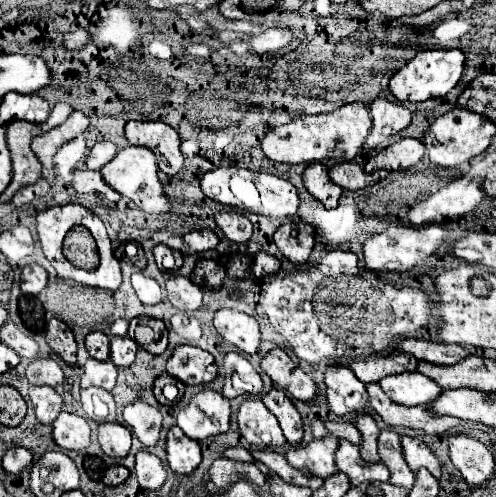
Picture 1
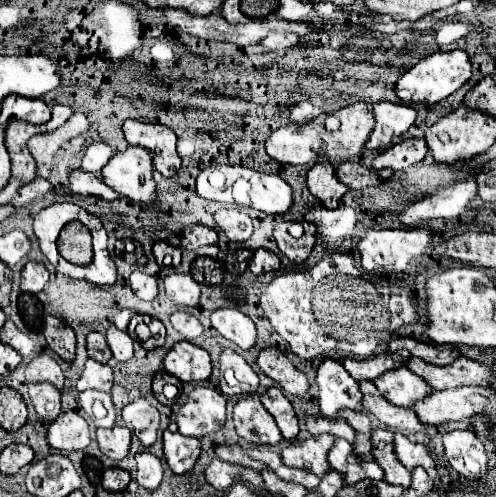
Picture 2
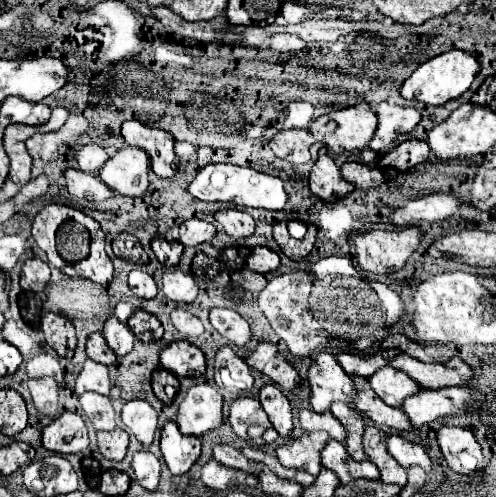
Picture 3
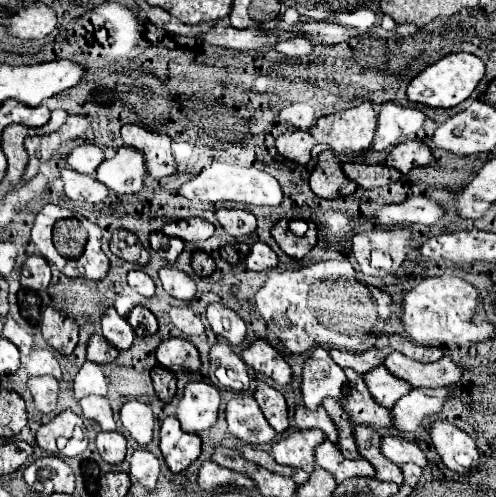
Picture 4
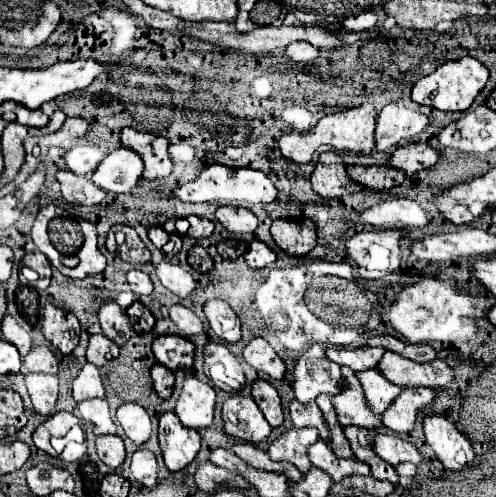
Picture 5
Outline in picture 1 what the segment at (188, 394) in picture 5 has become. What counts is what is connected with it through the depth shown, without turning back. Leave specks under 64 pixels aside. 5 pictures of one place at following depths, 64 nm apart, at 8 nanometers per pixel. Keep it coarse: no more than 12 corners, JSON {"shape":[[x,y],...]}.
{"shape":[[202,390],[180,410],[178,426],[198,442],[230,428],[230,402]]}

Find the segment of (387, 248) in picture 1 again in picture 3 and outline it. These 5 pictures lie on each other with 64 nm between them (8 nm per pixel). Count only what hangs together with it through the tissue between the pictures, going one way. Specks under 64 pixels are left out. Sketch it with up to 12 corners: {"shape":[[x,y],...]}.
{"shape":[[416,226],[354,238],[364,272],[386,274],[416,252]]}

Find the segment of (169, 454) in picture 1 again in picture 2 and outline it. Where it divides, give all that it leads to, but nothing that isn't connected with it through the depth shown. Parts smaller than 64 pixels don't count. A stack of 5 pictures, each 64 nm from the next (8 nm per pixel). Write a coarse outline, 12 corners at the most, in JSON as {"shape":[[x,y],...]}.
{"shape":[[174,422],[164,436],[164,458],[174,474],[190,472],[200,440],[182,436]]}

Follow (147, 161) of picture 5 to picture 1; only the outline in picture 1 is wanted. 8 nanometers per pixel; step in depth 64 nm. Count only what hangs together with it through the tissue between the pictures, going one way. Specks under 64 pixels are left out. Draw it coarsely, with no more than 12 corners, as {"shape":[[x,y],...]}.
{"shape":[[130,120],[130,144],[154,152],[164,174],[182,170],[180,138],[164,122]]}

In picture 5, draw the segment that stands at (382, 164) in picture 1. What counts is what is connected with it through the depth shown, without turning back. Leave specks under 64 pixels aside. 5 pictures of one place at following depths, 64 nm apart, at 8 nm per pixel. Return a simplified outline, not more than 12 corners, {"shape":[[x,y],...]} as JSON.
{"shape":[[428,144],[398,148],[390,164],[408,176],[432,168],[442,152]]}

